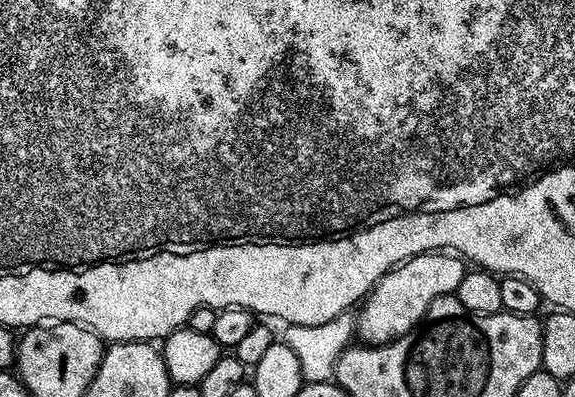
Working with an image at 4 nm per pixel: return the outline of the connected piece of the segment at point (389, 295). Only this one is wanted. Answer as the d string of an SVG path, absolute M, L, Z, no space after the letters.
M449 251L427 252L391 268L378 280L368 295L363 311L357 315L357 331L366 344L382 346L409 332L423 319L429 305L441 295L454 294L461 277L467 272L466 262Z

